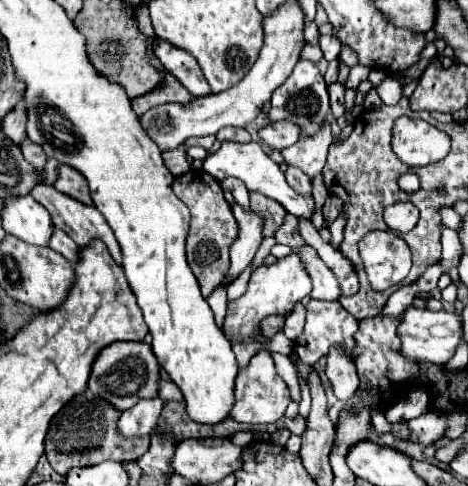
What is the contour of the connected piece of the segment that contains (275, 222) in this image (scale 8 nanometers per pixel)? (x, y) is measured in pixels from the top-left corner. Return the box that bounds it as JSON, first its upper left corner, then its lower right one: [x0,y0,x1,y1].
[250,193,286,237]

